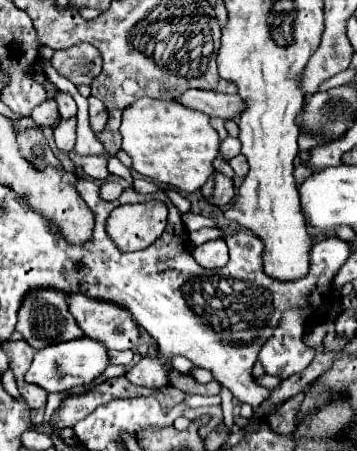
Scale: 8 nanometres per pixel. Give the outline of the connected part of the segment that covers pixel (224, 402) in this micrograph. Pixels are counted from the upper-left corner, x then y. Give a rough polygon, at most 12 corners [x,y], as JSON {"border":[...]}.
{"border":[[221,386],[219,394],[223,411],[223,422],[232,433],[235,424],[233,395]]}

